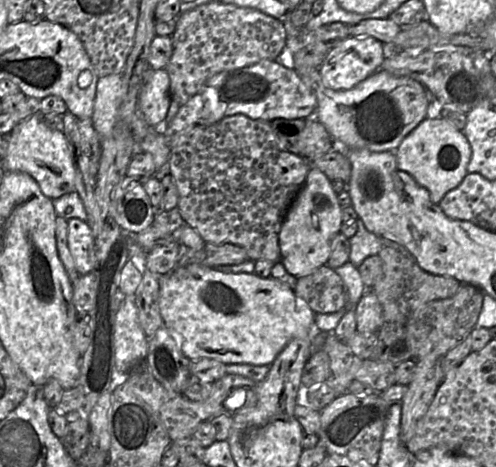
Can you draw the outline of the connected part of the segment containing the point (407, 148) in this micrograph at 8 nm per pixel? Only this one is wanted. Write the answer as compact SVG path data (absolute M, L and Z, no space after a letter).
M425 118L399 144L394 151L397 168L408 173L417 184L424 187L434 204L438 204L445 194L456 188L464 179L471 159L471 146L462 131L448 120Z

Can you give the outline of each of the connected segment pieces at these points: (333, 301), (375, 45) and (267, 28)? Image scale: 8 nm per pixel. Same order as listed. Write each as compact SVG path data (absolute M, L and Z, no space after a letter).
M326 264L297 278L295 295L316 314L334 313L348 302L348 290L336 271Z
M349 36L326 54L318 68L320 82L333 90L351 89L377 71L384 58L381 42Z
M223 2L184 7L176 18L173 51L166 67L170 98L180 106L197 94L214 75L253 65L261 60L279 60L285 50L286 32L281 20L258 10Z

